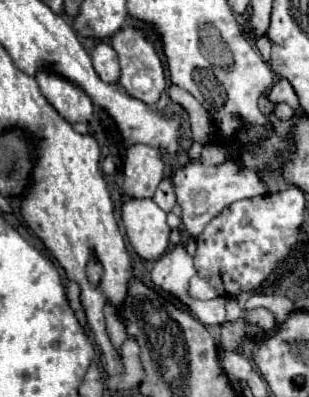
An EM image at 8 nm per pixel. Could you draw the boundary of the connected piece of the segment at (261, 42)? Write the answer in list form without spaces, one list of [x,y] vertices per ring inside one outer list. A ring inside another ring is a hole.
[[[254,35],[254,37],[256,37],[256,41],[254,41],[256,49],[258,49],[260,55],[264,57],[264,61],[270,63],[270,41],[268,41],[268,37],[266,37],[266,35]]]

